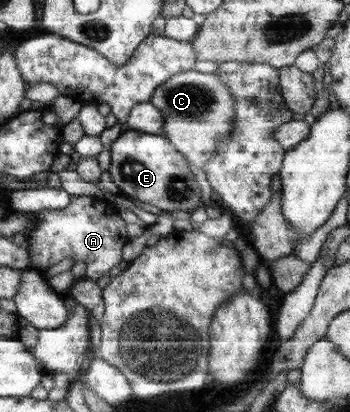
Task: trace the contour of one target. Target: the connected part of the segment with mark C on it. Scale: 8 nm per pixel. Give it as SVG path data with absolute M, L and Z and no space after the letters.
M193 69L177 73L156 88L149 102L165 117L163 135L196 167L205 167L221 139L235 129L235 97L216 74Z

